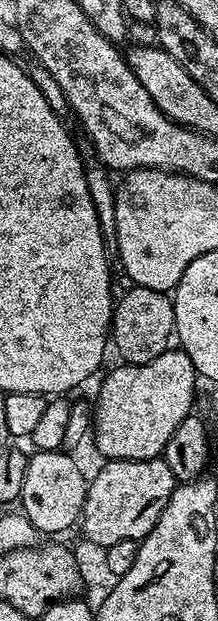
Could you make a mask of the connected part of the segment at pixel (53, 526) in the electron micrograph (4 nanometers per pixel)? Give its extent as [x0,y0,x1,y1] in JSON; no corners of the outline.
[18,450,88,537]

